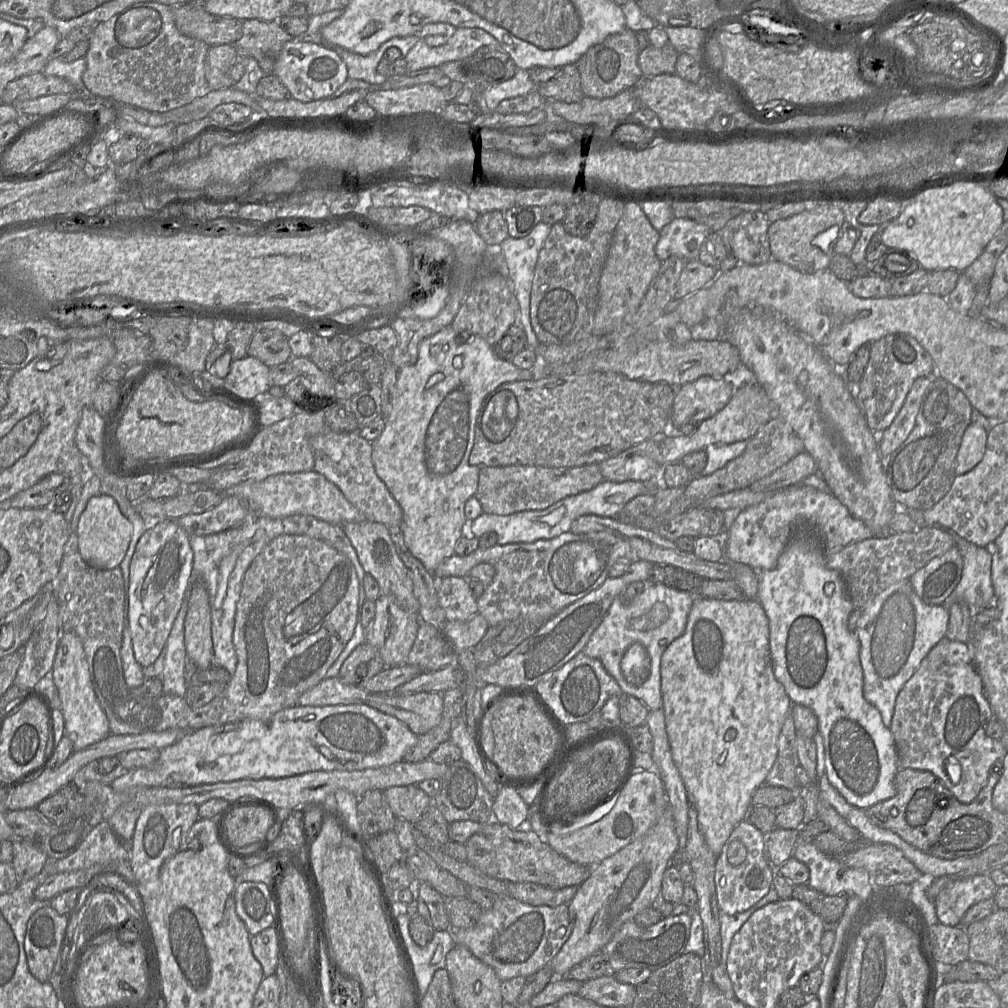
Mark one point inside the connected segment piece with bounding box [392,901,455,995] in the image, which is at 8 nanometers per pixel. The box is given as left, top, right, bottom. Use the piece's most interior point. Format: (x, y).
(427, 959)

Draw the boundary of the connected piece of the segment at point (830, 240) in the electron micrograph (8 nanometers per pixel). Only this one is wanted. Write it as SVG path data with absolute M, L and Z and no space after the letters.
M834 202L820 204L813 209L772 222L768 228L772 257L808 274L827 269L835 254L835 244L841 236L844 222L844 213Z

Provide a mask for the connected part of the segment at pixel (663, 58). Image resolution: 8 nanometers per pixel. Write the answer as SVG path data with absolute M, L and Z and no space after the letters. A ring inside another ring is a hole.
M670 44L661 48L649 45L638 55L638 66L644 77L675 73L677 50Z

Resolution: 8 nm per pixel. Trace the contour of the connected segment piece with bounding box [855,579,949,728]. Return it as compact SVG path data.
M907 579L881 591L860 612L855 634L860 646L863 695L878 709L883 724L889 728L898 693L930 650L945 637L949 611L945 605L931 605L921 600Z

